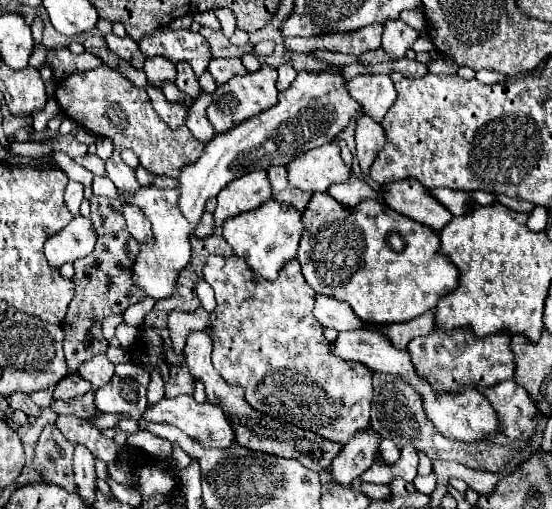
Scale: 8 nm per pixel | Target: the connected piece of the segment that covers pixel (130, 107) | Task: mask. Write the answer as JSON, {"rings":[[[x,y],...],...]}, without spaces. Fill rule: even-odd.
{"rings":[[[106,66],[68,76],[58,86],[56,98],[70,120],[112,142],[114,151],[106,160],[106,174],[120,192],[134,194],[140,188],[134,170],[121,158],[121,152],[126,148],[138,156],[140,166],[154,172],[156,176],[166,178],[178,178],[180,168],[194,164],[204,150],[204,146],[196,138],[192,138],[186,126],[172,130],[170,126],[166,126],[166,122],[162,122],[162,118],[158,118],[156,110],[150,106],[146,90],[138,90],[128,78]]]}

